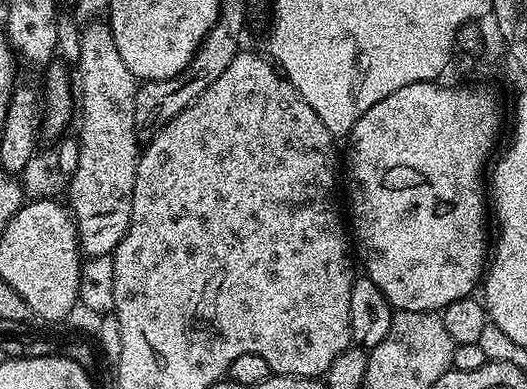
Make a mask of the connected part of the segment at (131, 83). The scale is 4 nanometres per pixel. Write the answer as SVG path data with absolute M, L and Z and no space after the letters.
M92 21L81 30L81 57L78 62L80 69L80 79L78 75L78 123L80 119L80 135L78 134L78 167L74 170L71 183L66 190L66 203L70 208L70 214L76 221L76 235L80 239L80 250L85 256L91 257L95 255L111 255L115 251L116 246L122 241L122 237L126 233L126 229L130 225L130 217L132 216L132 206L134 205L134 177L136 176L136 163L140 159L142 150L141 144L136 144L138 140L138 132L134 125L134 97L138 81L134 77L134 73L130 73L130 69L126 69L126 61L122 61L122 56L118 54L118 44L114 42L114 33L111 26L104 21Z

